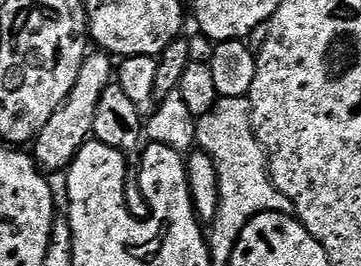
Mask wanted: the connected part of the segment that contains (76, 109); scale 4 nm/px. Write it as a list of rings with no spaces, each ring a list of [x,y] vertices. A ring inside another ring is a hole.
[[[91,53],[83,60],[81,73],[77,73],[77,85],[69,93],[69,97],[53,113],[41,129],[41,133],[33,140],[33,158],[44,172],[66,172],[75,160],[76,153],[89,142],[93,135],[93,121],[97,117],[97,101],[101,101],[101,93],[113,83],[113,59],[106,53]],[[112,63],[112,67],[111,67]]]

